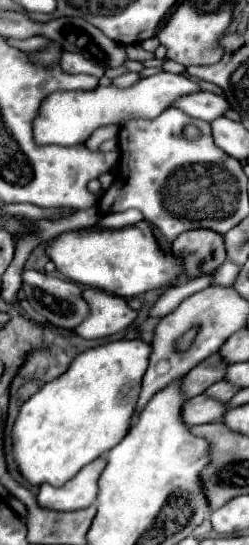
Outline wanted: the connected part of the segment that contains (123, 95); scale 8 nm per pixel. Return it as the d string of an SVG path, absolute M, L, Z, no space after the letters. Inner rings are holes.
M161 72L149 78L139 80L131 88L113 88L113 86L97 86L89 92L53 92L45 98L39 116L35 118L33 132L37 144L59 144L59 146L73 146L79 142L85 142L97 128L115 124L119 126L127 118L155 118L163 110L175 102L175 98L181 98L183 94L197 94L201 92L199 84L187 76L181 74L169 74Z

